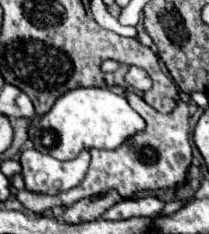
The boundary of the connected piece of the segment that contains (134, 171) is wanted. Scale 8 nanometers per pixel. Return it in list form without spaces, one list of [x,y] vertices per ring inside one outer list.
[[[125,92],[125,96],[127,96],[129,104],[139,112],[139,116],[143,116],[143,120],[147,122],[147,128],[143,132],[135,134],[133,138],[129,138],[127,142],[123,142],[117,150],[91,150],[91,166],[89,166],[83,182],[67,192],[49,196],[49,194],[21,190],[17,194],[17,198],[25,208],[41,214],[47,208],[55,208],[55,206],[67,208],[81,198],[99,196],[111,188],[117,190],[123,198],[129,198],[135,192],[143,192],[143,190],[173,188],[185,180],[187,168],[191,166],[191,158],[193,158],[193,150],[191,150],[191,142],[189,142],[189,108],[187,108],[187,104],[183,100],[179,100],[173,112],[161,114],[155,108],[151,108],[135,92]]]

